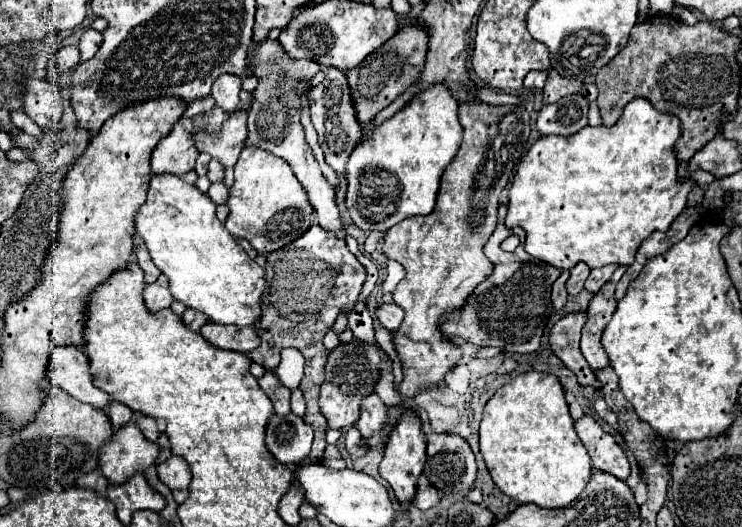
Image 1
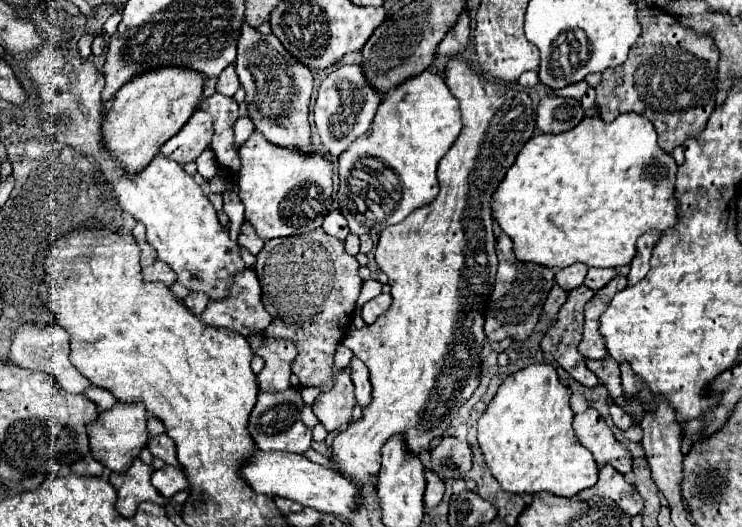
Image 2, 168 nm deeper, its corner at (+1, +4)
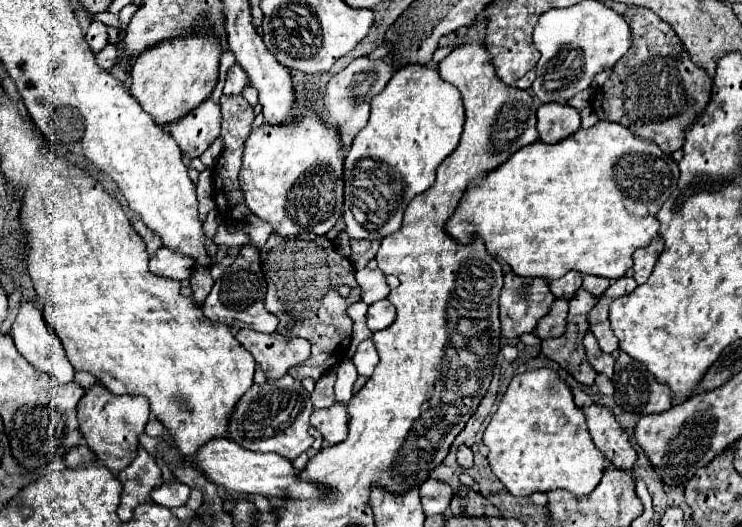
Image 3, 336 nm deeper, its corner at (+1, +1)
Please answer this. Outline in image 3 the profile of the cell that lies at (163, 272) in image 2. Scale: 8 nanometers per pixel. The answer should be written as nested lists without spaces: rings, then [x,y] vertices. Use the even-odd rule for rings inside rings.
[[[162,247],[160,251],[156,251],[156,255],[150,257],[150,273],[182,281],[190,277],[192,261],[184,259],[184,255],[176,255],[176,251]]]

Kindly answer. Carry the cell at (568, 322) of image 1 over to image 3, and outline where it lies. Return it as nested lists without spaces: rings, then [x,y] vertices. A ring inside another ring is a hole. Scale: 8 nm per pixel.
[[[578,289],[570,299],[570,311],[566,319],[566,331],[558,339],[542,341],[542,353],[556,361],[562,369],[566,369],[576,381],[582,385],[592,385],[596,379],[596,371],[588,365],[582,339],[588,333],[588,311],[596,305],[596,299],[586,289]]]

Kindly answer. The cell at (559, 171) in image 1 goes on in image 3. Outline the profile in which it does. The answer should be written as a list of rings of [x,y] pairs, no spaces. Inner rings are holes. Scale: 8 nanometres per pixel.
[[[598,121],[590,129],[578,129],[574,135],[570,135],[554,145],[536,141],[536,143],[530,143],[528,147],[522,147],[520,151],[516,151],[516,155],[512,155],[512,159],[508,159],[508,163],[504,163],[504,167],[500,167],[500,171],[492,171],[492,175],[488,175],[488,179],[484,179],[484,183],[480,183],[480,187],[472,187],[472,191],[468,191],[468,195],[464,197],[464,203],[460,203],[460,211],[456,211],[456,215],[452,217],[452,223],[448,223],[446,231],[452,231],[452,235],[456,235],[456,239],[470,239],[472,233],[482,235],[488,251],[496,259],[504,259],[510,265],[510,269],[522,277],[544,277],[550,281],[550,279],[558,279],[564,273],[574,269],[584,275],[590,273],[590,275],[600,275],[600,277],[608,277],[608,279],[618,279],[632,267],[632,253],[638,247],[646,247],[652,239],[656,239],[660,235],[660,221],[656,219],[656,213],[660,211],[664,201],[670,197],[670,193],[676,189],[676,183],[678,183],[676,161],[670,155],[662,153],[654,141],[634,135],[634,131],[630,131],[622,123]]]

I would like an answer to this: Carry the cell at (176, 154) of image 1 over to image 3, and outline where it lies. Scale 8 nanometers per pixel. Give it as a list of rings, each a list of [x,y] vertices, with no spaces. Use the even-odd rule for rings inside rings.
[[[206,99],[196,111],[190,111],[184,119],[178,119],[168,127],[170,135],[176,139],[180,151],[186,157],[200,157],[210,143],[220,135],[220,107],[218,103]]]

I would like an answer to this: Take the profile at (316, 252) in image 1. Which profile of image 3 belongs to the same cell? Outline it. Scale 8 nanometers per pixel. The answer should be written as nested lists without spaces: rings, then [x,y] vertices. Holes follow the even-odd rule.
[[[272,233],[268,243],[260,249],[260,259],[268,283],[264,307],[280,321],[276,333],[284,337],[302,337],[312,345],[312,355],[288,373],[298,381],[304,377],[318,381],[348,355],[352,333],[348,307],[362,299],[362,289],[354,277],[356,269],[324,235],[314,239],[280,239]],[[340,285],[350,285],[350,297],[338,293]]]

